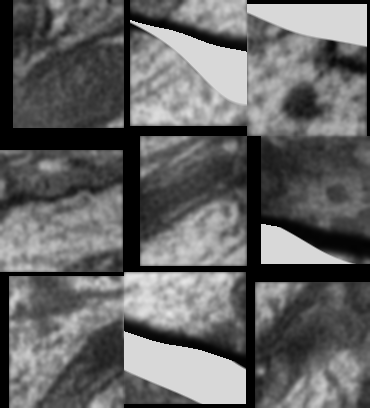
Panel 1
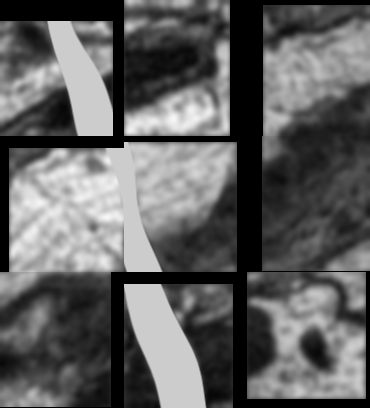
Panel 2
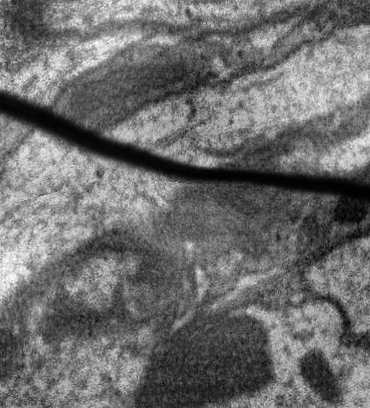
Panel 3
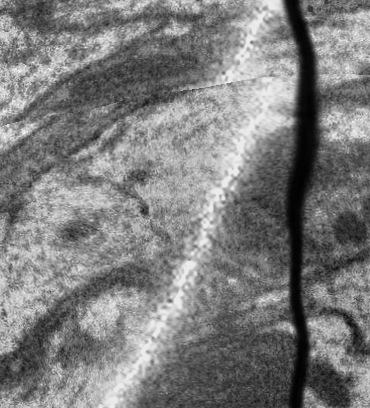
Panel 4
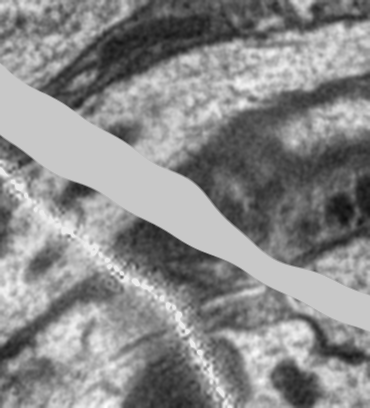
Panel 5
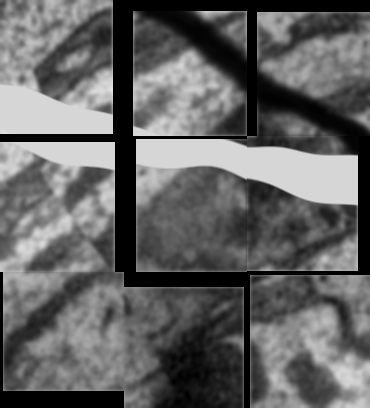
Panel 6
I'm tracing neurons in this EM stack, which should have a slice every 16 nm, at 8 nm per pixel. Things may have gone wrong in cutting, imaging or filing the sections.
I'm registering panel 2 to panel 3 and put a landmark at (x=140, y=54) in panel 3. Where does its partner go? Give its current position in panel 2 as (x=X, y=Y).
(x=149, y=37)

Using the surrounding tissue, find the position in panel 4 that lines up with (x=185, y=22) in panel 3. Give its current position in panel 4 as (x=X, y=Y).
(x=196, y=11)

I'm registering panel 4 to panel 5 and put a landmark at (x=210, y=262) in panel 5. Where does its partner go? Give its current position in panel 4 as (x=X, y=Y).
(x=254, y=254)

